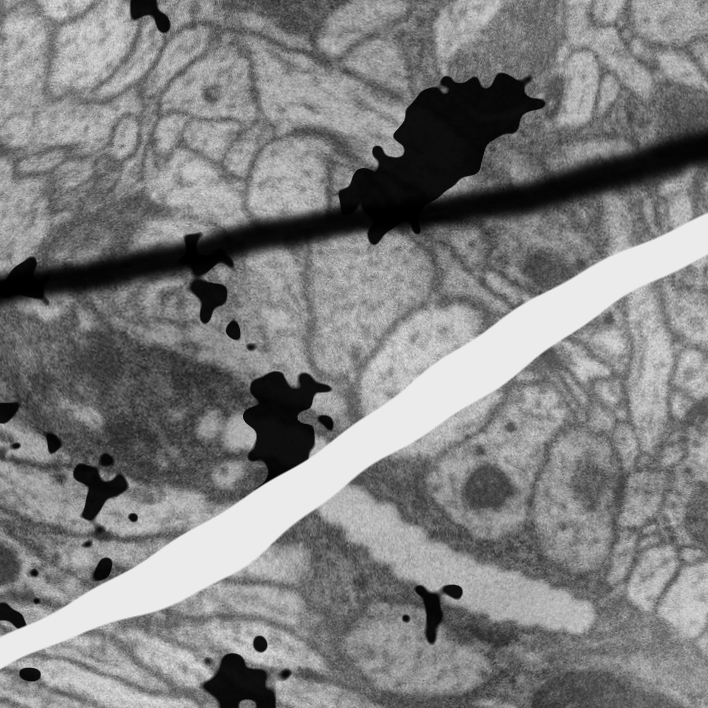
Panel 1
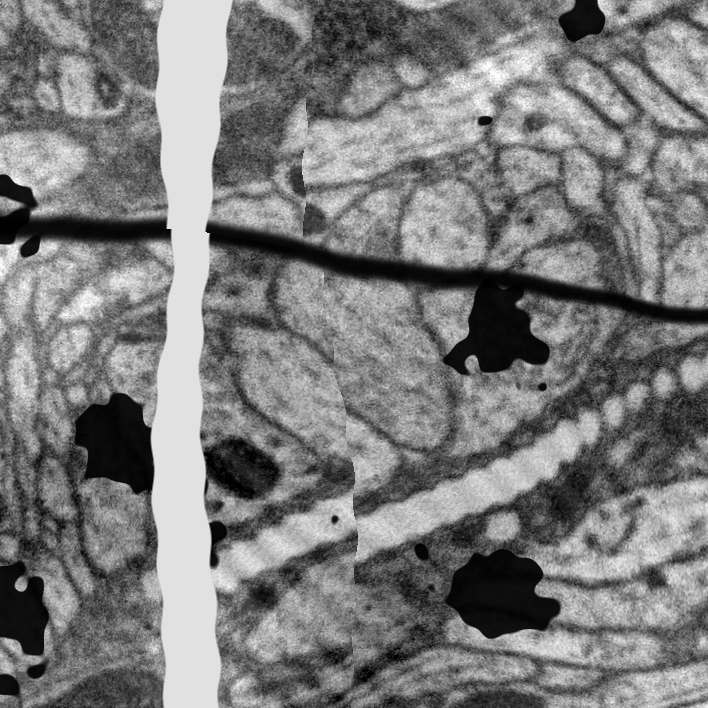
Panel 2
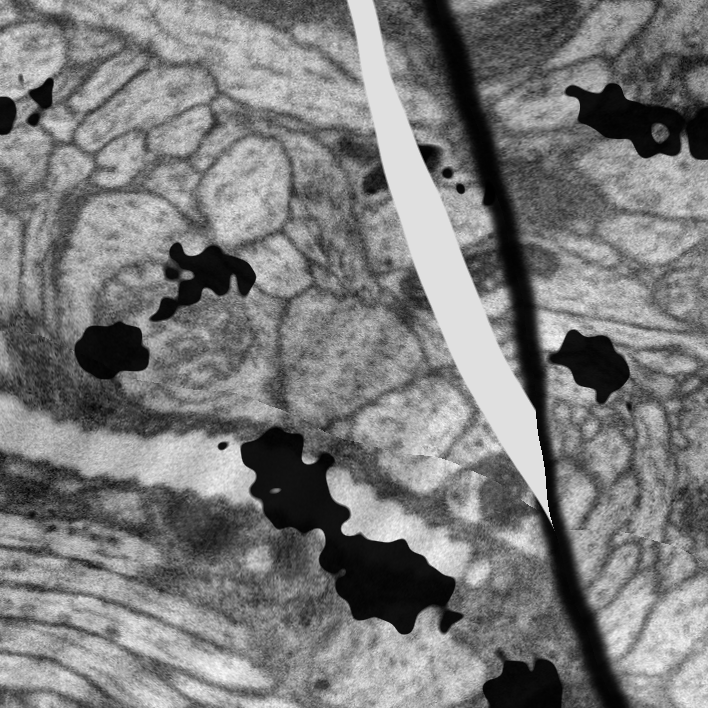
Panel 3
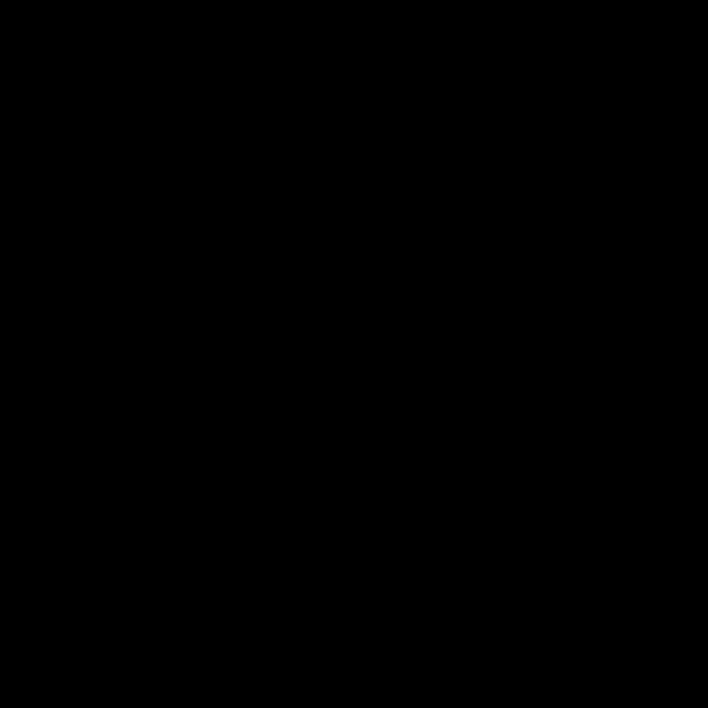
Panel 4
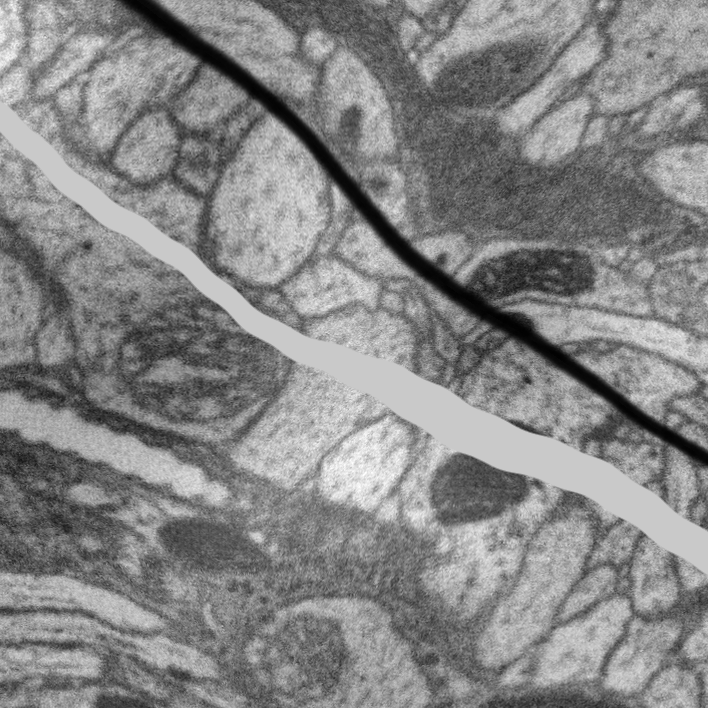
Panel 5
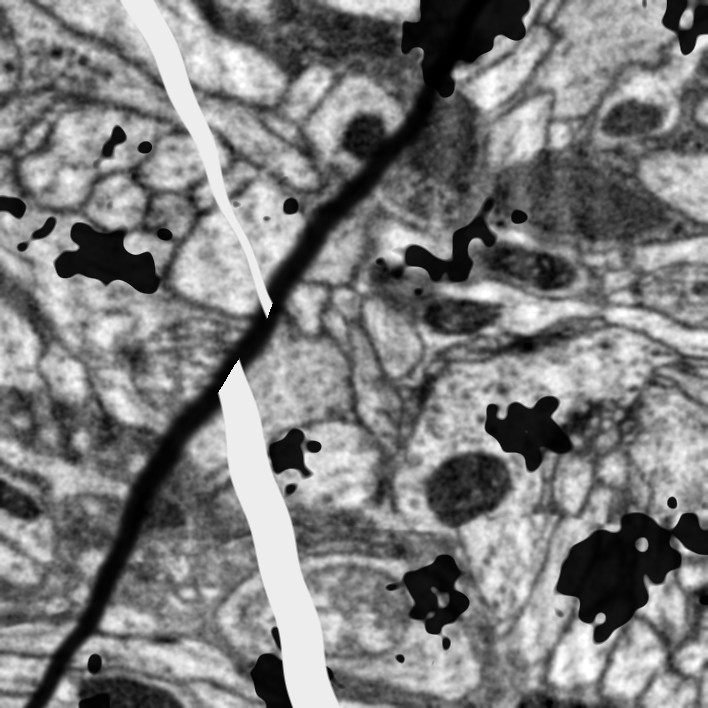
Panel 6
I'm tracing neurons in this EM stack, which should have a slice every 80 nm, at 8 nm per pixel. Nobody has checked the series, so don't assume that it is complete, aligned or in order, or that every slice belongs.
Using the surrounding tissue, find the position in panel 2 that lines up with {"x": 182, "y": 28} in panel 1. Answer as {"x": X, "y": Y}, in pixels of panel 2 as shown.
{"x": 572, "y": 53}

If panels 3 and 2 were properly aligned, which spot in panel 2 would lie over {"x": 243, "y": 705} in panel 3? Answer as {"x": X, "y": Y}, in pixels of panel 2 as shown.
{"x": 498, "y": 658}

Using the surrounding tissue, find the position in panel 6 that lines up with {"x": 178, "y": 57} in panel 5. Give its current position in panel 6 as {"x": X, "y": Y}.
{"x": 142, "y": 126}

